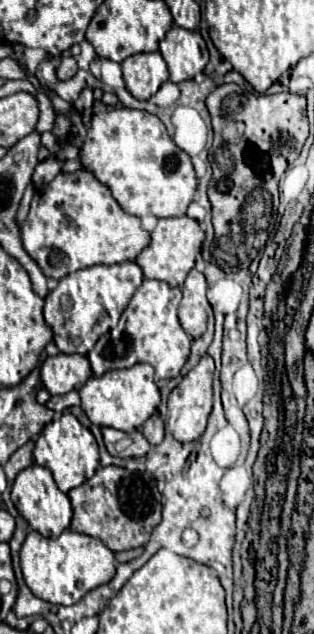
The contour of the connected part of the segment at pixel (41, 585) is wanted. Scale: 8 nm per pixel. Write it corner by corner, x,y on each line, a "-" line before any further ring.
66,529
58,539
30,531
20,549
20,567
30,591
48,603
74,605
88,591
108,583
116,573
114,553
98,539

